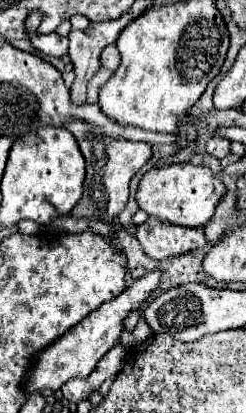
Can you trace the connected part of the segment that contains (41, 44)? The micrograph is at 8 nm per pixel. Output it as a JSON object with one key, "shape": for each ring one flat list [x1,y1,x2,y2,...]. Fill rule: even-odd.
{"shape":[[25,28,27,40,31,46,49,56,63,56,67,52,67,38,61,38,57,32,37,34,37,28]]}

